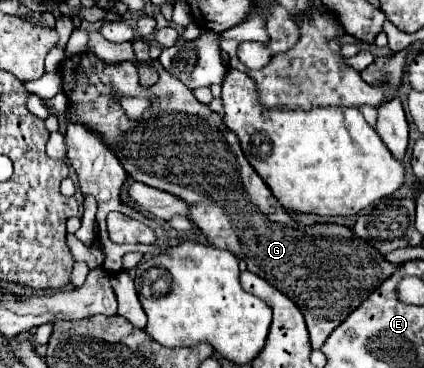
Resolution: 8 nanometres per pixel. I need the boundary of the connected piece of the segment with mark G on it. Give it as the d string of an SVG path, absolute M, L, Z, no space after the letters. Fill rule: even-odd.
M80 54L64 60L58 72L64 80L64 92L70 100L68 118L94 128L106 144L120 158L124 170L146 186L154 186L166 190L190 204L190 218L202 230L210 244L216 248L226 248L238 258L242 258L250 272L258 274L282 294L286 294L304 314L312 348L320 348L328 334L346 320L350 312L354 312L384 280L388 280L402 264L388 262L374 246L366 244L366 240L354 236L348 226L340 224L312 224L302 226L290 220L288 212L264 184L264 180L254 172L250 162L246 160L240 140L234 132L230 132L220 114L212 112L206 104L198 102L192 90L188 90L178 78L170 76L158 62L150 62L154 70L160 74L154 86L144 88L138 78L138 66L134 62L108 64L96 56ZM126 96L158 96L158 102L148 108L142 118L128 120L120 106L120 98Z

